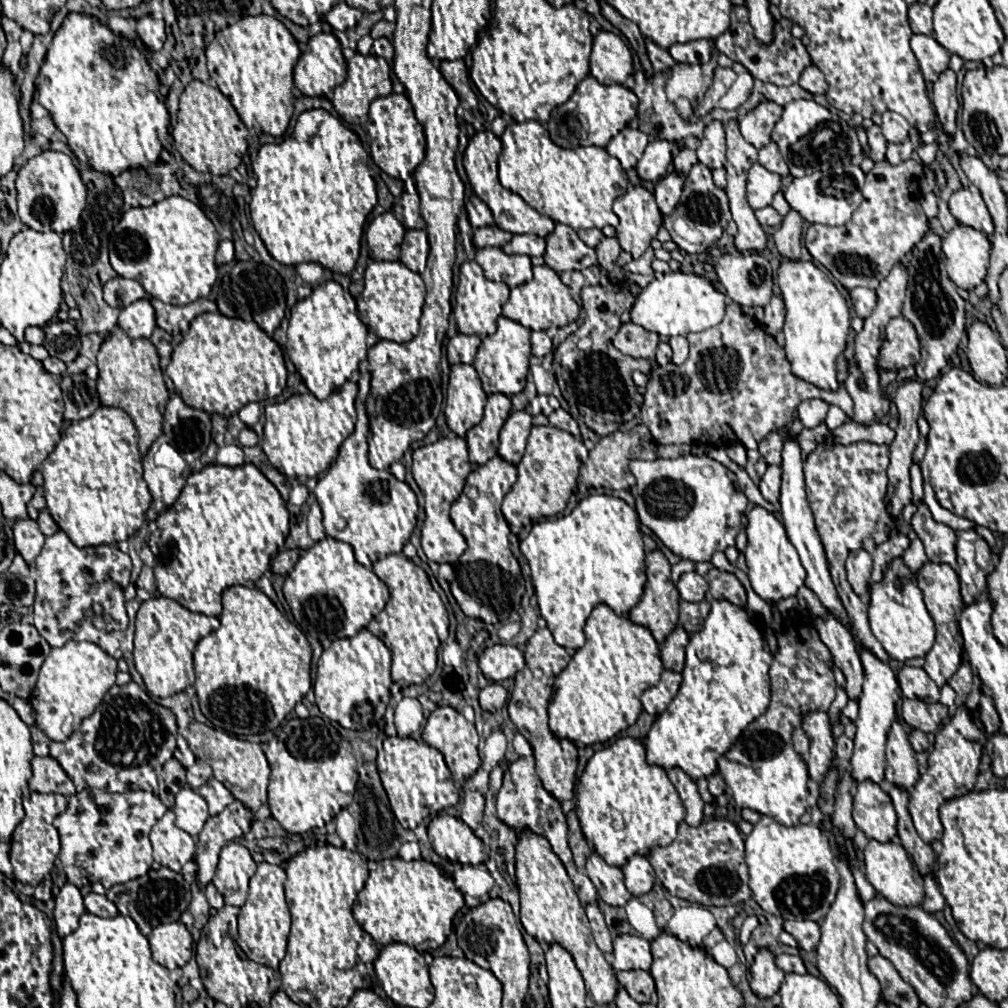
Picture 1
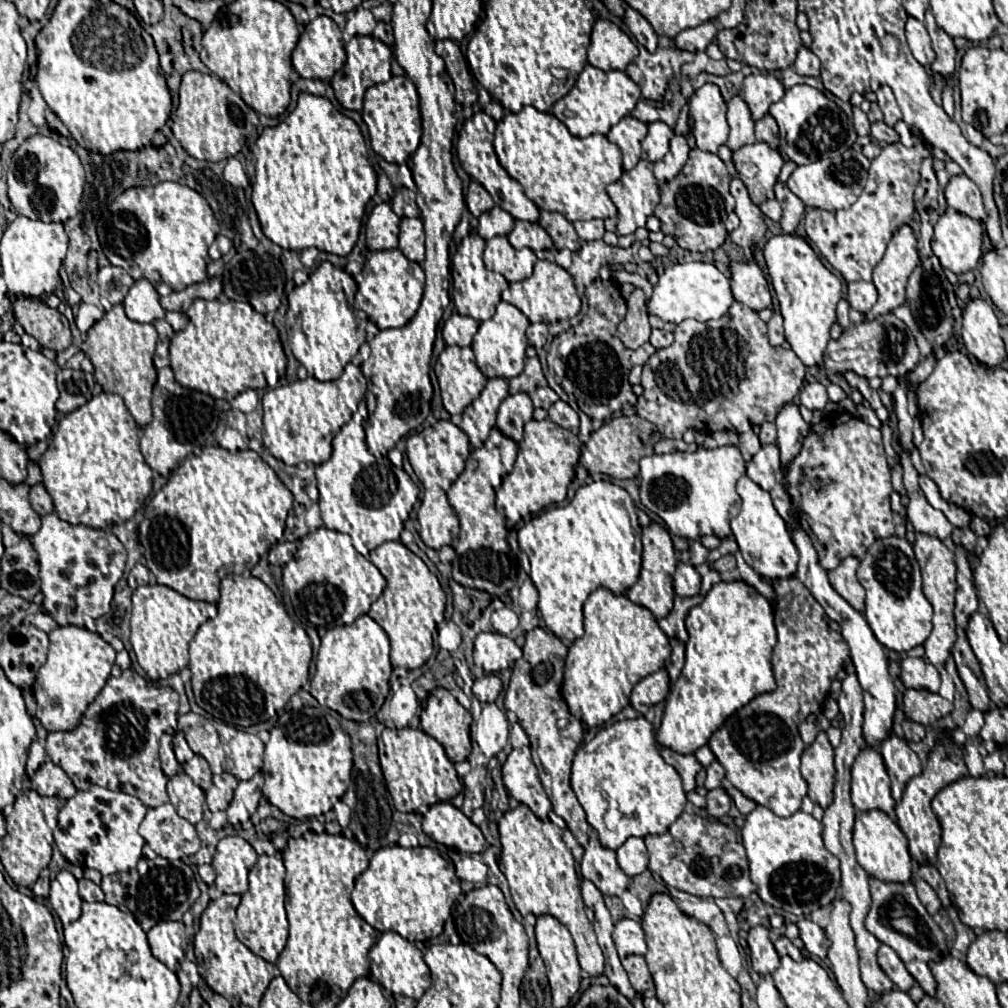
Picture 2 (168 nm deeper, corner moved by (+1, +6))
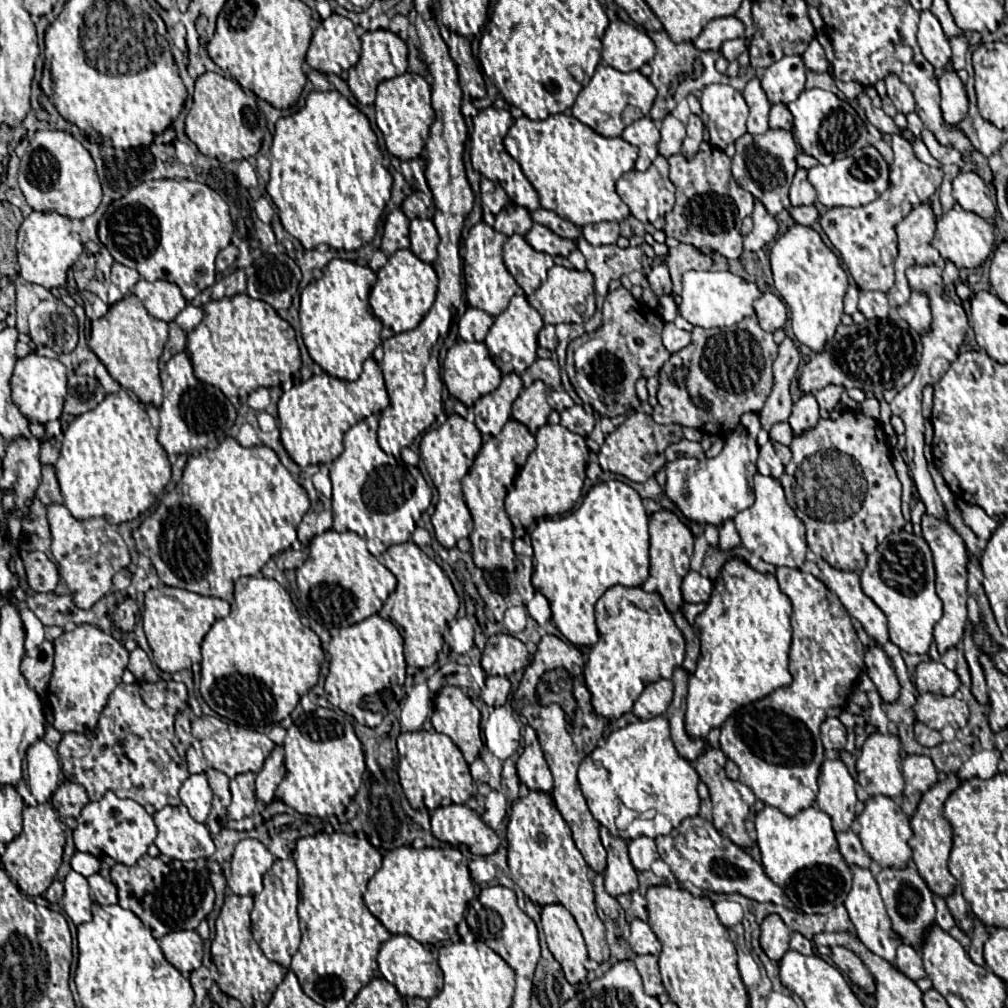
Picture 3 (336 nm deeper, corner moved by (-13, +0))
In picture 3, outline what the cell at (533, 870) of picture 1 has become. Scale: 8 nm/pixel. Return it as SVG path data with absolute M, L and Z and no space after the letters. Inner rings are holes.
M531 791L525 799L517 799L513 803L513 811L507 825L507 841L507 861L511 869L511 879L523 889L523 893L533 903L539 903L541 907L553 903L563 905L575 917L585 937L589 959L597 963L607 961L609 945L605 941L605 925L595 911L589 865L585 863L581 851L575 847L571 829L553 805L551 795Z

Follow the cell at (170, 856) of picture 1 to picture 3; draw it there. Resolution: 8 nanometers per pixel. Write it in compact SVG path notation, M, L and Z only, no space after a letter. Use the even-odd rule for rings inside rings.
M185 805L163 807L153 815L157 825L155 845L167 857L179 861L209 859L215 853L215 843L209 829L197 823Z

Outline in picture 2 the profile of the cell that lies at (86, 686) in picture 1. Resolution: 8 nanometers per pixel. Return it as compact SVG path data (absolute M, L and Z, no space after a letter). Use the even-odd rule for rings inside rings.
M77 625L57 627L49 633L49 653L45 665L39 669L33 695L37 701L35 717L47 731L71 731L77 727L87 705L99 695L111 675L115 663L113 647L101 639L99 633Z

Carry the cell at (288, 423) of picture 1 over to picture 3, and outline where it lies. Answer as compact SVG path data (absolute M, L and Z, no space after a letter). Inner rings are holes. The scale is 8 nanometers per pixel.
M375 359L363 363L363 373L357 381L341 381L327 373L315 375L309 381L283 392L279 399L279 429L281 443L289 457L299 465L327 465L343 453L343 435L357 421L383 411L389 405L383 375Z

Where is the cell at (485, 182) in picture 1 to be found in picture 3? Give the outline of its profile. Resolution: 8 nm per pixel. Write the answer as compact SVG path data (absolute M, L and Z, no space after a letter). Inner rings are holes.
M487 107L483 111L479 111L479 115L473 119L473 135L471 135L471 163L473 169L477 173L481 173L483 177L487 177L493 183L499 183L507 197L515 203L525 207L527 211L537 211L541 207L539 203L539 195L533 189L533 185L527 181L527 177L523 175L519 163L505 151L503 147L503 139L511 127L513 119L511 113L505 109L497 109L497 107Z

